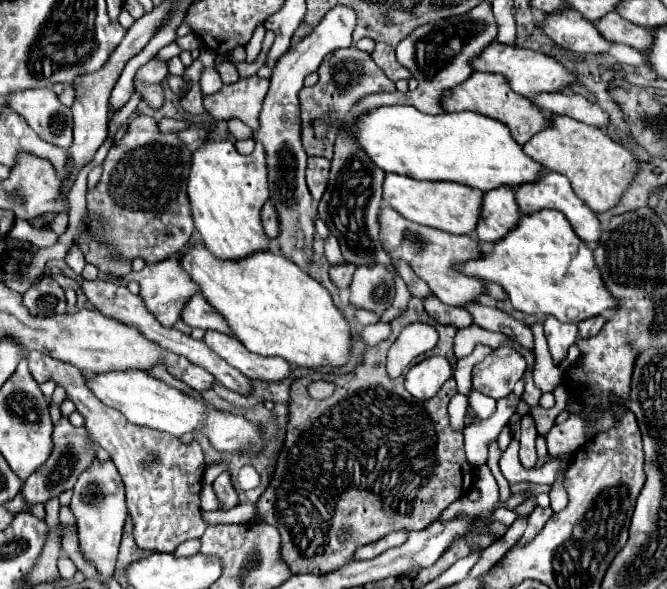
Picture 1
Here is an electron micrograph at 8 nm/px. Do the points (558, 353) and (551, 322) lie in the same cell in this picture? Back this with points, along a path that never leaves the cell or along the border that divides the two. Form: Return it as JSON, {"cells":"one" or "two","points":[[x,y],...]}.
{"cells":"one","points":[[556,343]]}

